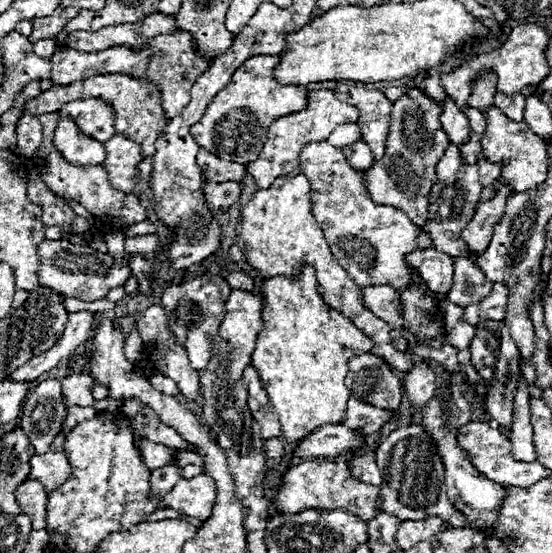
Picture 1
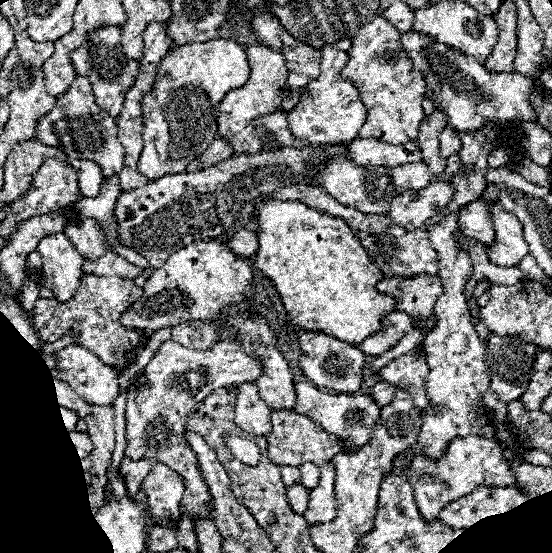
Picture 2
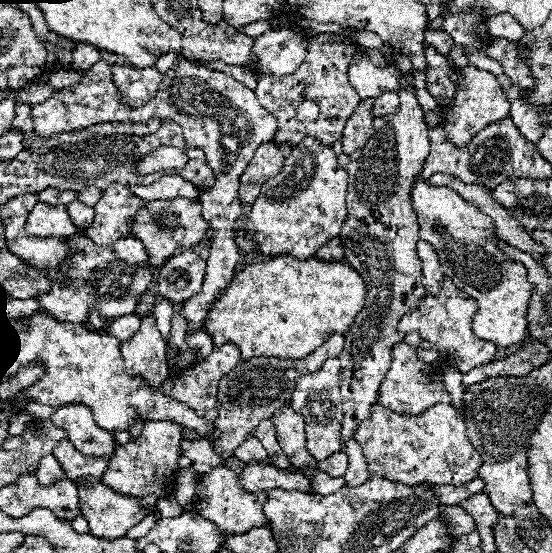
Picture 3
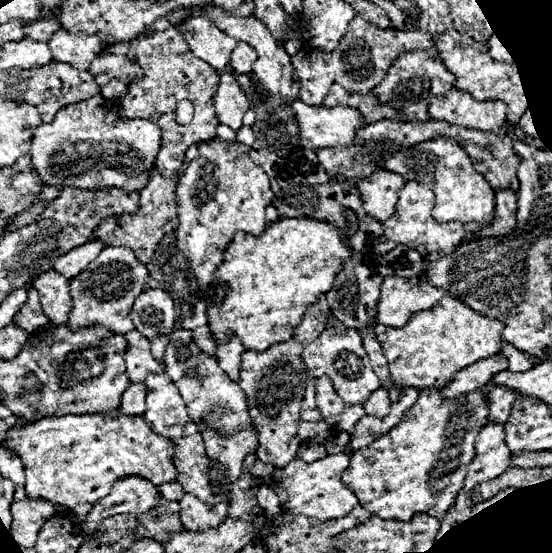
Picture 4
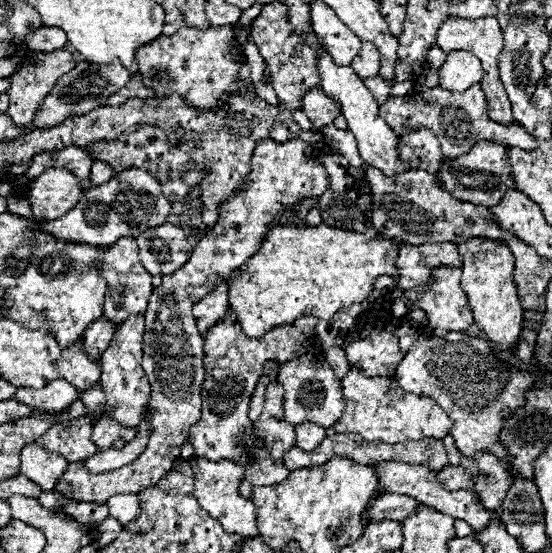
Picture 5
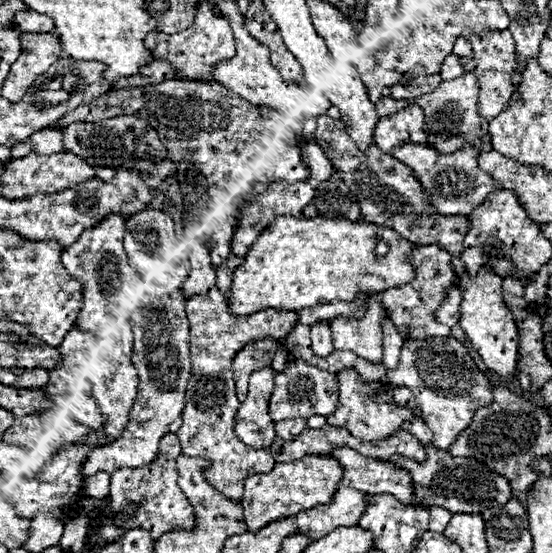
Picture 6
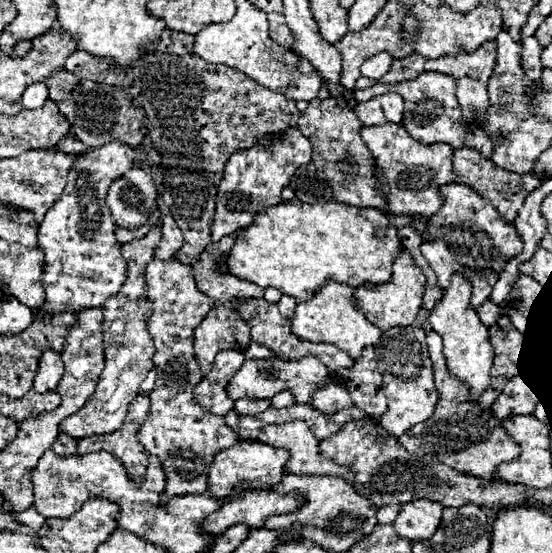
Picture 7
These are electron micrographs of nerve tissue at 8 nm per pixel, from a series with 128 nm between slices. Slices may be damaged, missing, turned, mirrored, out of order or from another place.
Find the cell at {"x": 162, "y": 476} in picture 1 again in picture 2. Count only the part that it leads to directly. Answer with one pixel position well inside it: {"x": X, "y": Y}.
{"x": 298, "y": 494}

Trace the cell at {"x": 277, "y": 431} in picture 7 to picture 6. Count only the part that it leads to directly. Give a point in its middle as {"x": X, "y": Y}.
{"x": 375, "y": 477}

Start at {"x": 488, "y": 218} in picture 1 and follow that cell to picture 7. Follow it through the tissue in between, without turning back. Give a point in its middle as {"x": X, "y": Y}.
{"x": 249, "y": 406}

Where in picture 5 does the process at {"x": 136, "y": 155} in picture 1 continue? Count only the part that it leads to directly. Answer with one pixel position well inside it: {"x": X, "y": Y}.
{"x": 368, "y": 63}

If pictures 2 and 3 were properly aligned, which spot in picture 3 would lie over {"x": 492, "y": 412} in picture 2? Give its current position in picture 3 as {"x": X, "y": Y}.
{"x": 69, "y": 409}

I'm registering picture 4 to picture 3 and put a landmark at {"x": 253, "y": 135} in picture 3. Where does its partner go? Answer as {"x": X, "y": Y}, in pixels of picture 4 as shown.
{"x": 147, "y": 160}

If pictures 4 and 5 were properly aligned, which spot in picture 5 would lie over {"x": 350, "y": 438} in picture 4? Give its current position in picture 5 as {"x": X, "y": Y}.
{"x": 276, "y": 457}

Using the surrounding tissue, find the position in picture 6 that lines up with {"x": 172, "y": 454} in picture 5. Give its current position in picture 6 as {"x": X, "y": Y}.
{"x": 155, "y": 443}

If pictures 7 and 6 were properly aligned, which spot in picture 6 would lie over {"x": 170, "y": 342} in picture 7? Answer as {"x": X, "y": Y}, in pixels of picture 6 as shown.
{"x": 201, "y": 365}

